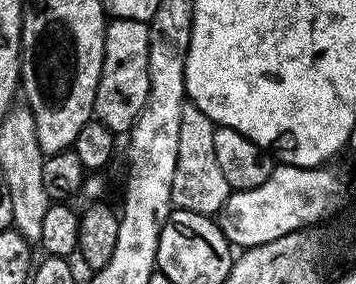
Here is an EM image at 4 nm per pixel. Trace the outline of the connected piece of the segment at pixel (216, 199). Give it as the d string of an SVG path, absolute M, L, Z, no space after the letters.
M192 102L180 113L180 145L176 149L176 177L172 177L172 204L177 210L217 216L231 193L216 161L216 124Z

